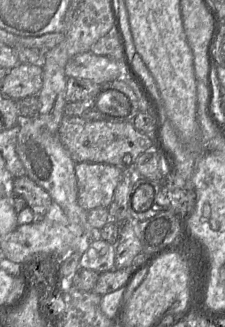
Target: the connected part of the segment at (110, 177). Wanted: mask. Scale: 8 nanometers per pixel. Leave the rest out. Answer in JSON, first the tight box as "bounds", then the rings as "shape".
{"bounds":[76,163,123,211],"shape":[[[76,163],[78,204],[86,211],[98,207],[108,208],[122,172],[123,169],[106,163]]]}

